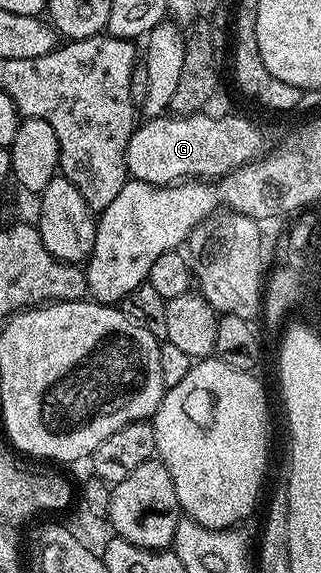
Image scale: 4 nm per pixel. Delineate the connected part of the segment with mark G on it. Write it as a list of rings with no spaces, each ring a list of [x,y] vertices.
[[[163,114],[139,123],[126,147],[126,170],[145,184],[168,185],[187,178],[217,178],[228,175],[232,166],[241,166],[257,157],[258,132],[246,120],[197,114]]]

